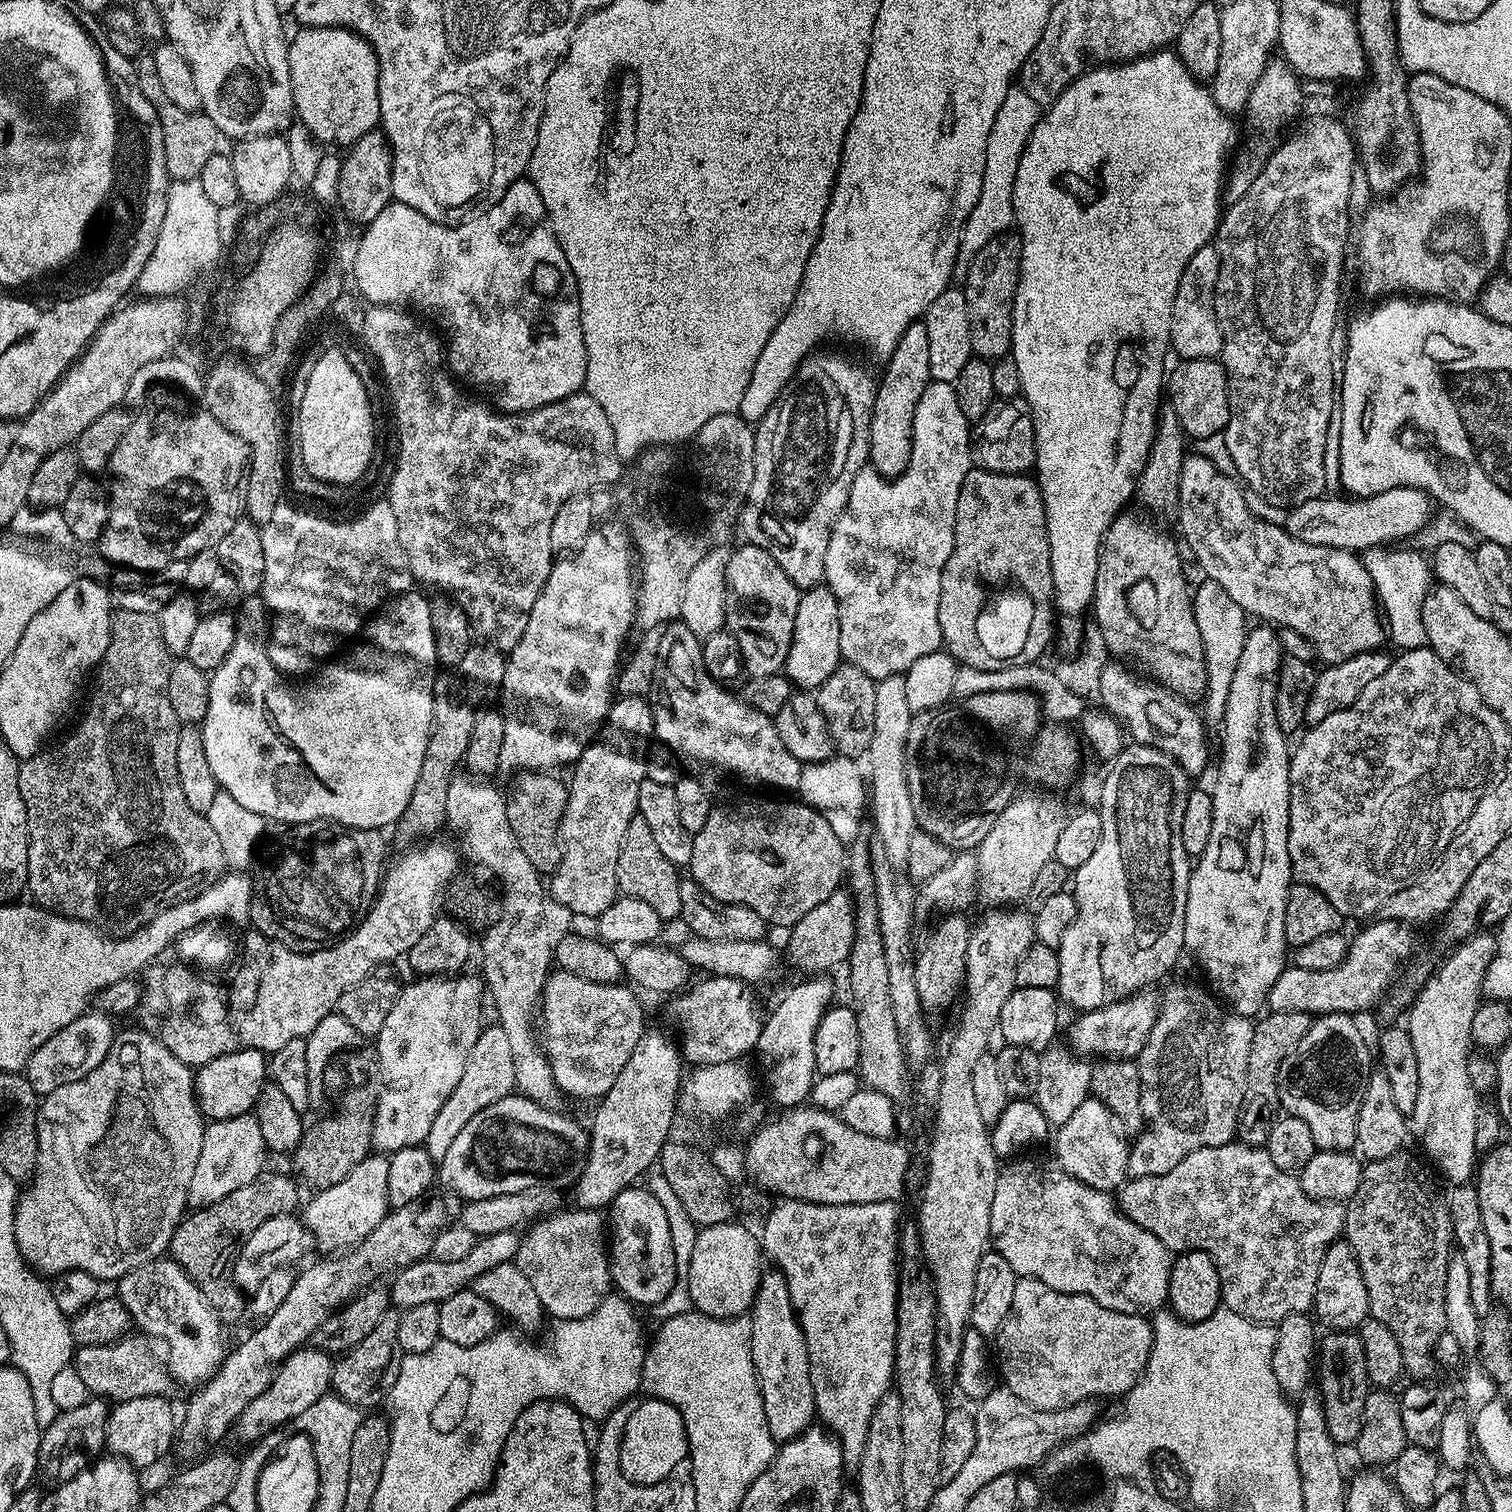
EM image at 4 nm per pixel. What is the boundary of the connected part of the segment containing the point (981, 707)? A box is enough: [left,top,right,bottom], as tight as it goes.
[906,691,1042,850]

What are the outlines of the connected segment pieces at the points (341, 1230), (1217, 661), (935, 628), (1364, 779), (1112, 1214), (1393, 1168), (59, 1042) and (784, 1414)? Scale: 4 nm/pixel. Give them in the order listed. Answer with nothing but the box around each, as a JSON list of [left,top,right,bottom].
[[302,1154,390,1254],[1194,579,1246,725],[824,380,973,681],[1288,648,1510,917],[990,1158,1173,1318],[1343,1150,1454,1378],[26,1010,118,1094],[752,1270,816,1442]]

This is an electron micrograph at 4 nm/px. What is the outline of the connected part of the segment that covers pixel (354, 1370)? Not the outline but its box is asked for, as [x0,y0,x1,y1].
[331,1310,401,1410]

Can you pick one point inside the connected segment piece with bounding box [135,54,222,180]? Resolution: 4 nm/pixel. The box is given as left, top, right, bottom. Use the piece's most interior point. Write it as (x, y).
(190, 138)

